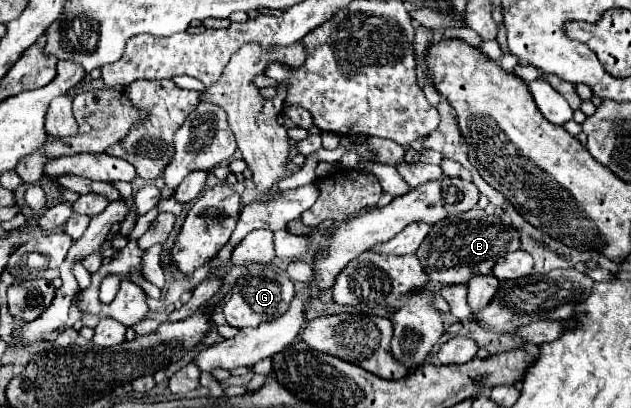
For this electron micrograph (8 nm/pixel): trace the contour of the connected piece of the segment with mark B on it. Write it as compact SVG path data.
M473 208L469 212L451 214L445 222L439 222L431 228L425 242L417 250L417 258L429 270L429 278L449 284L467 284L477 274L491 274L491 268L499 258L519 248L519 234L513 226L505 224L497 216L489 216L481 208Z

